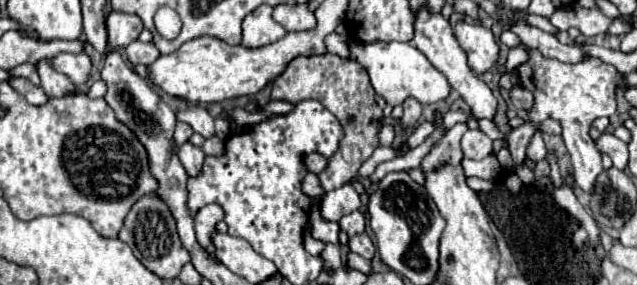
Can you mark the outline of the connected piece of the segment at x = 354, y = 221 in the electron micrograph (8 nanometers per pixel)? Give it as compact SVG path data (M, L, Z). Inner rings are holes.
M351 212L347 216L343 216L339 220L339 228L347 234L347 236L357 236L363 234L365 230L365 216L361 212Z

